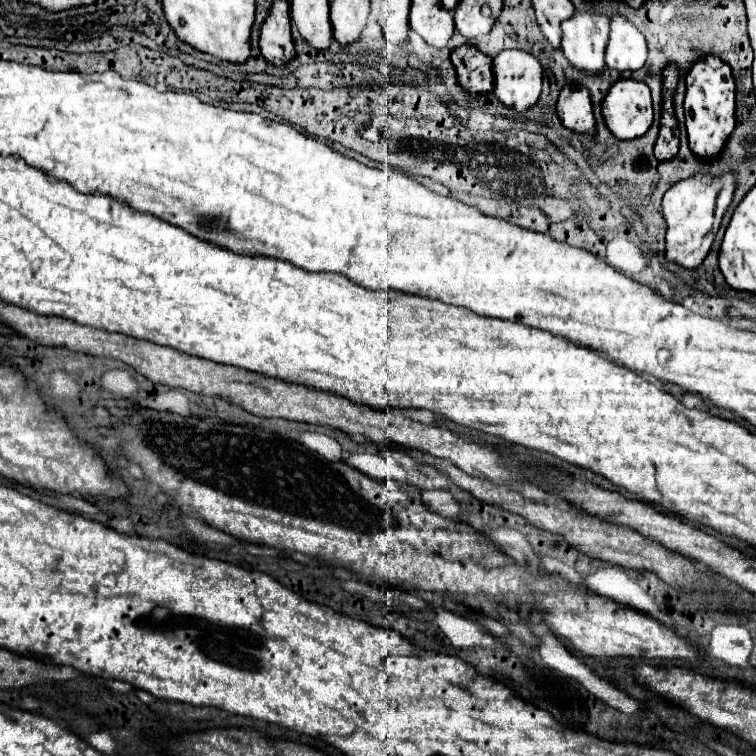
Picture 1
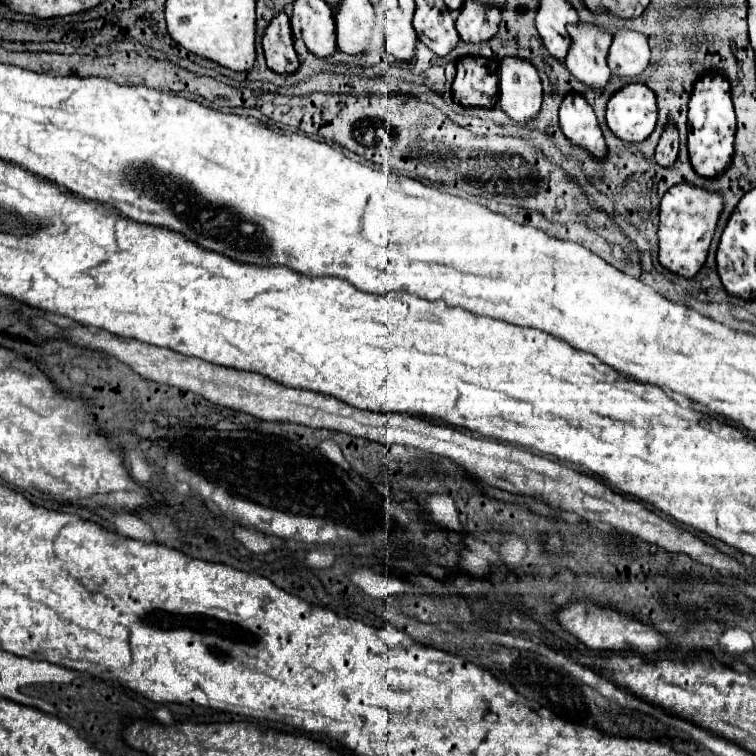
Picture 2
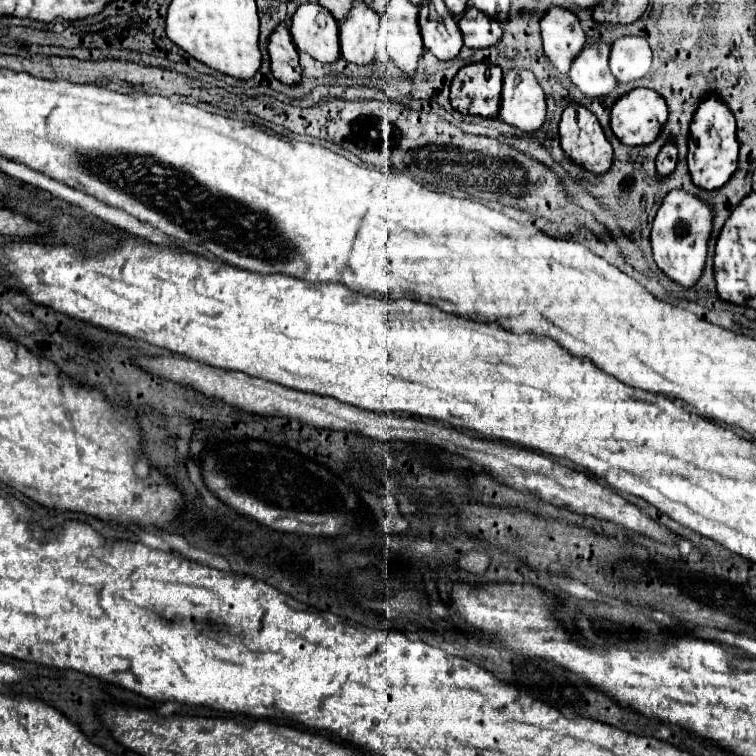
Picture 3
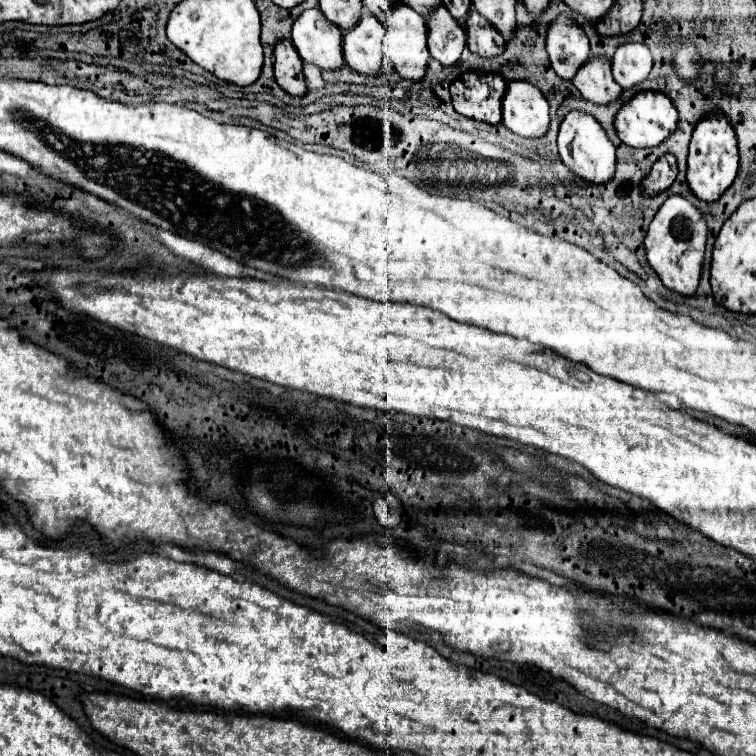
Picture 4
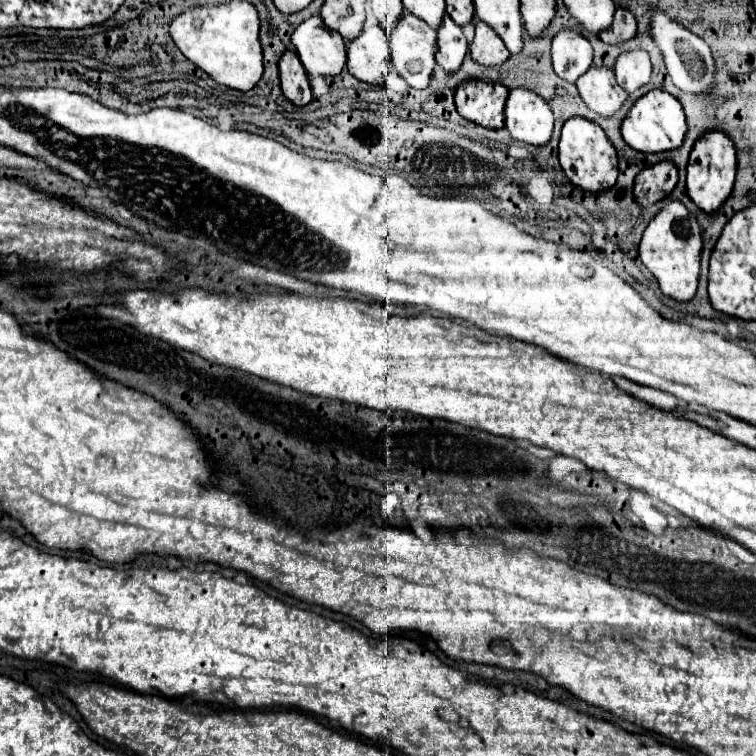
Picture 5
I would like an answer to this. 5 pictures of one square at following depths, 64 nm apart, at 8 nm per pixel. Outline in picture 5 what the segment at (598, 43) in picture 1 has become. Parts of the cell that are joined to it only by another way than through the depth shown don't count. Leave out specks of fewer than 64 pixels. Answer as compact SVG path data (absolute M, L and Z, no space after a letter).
M592 66L576 80L576 88L586 106L600 116L614 116L628 96L624 88L616 84L614 72L606 66Z

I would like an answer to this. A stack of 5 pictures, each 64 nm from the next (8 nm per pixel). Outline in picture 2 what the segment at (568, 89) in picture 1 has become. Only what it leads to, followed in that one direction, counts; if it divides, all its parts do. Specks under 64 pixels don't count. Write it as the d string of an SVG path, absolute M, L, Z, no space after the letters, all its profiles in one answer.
M570 92L560 104L560 128L576 144L584 146L594 156L606 156L606 144L594 116L594 110L582 94Z

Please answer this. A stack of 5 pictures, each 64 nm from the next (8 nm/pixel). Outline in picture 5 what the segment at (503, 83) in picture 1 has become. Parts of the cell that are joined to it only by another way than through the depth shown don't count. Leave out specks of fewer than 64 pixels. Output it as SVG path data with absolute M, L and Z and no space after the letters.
M512 88L506 100L506 128L514 140L542 146L552 136L554 116L542 96L528 88Z

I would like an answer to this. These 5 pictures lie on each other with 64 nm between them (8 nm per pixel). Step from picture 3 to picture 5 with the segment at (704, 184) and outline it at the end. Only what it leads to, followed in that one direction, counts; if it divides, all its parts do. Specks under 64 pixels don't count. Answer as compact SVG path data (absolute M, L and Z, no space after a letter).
M712 128L712 132L706 130L696 140L690 152L688 176L686 176L688 196L704 212L714 212L730 196L732 186L734 186L734 176L736 176L736 146L732 144L732 138L726 132L720 132L720 128Z

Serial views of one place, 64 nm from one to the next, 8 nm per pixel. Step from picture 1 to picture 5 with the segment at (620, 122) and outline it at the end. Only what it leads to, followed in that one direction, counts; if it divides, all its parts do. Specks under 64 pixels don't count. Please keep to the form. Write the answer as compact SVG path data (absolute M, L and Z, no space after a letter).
M650 90L648 94L640 96L626 118L620 124L622 138L628 146L640 152L664 152L670 148L678 148L686 134L686 118L680 102L664 90Z

